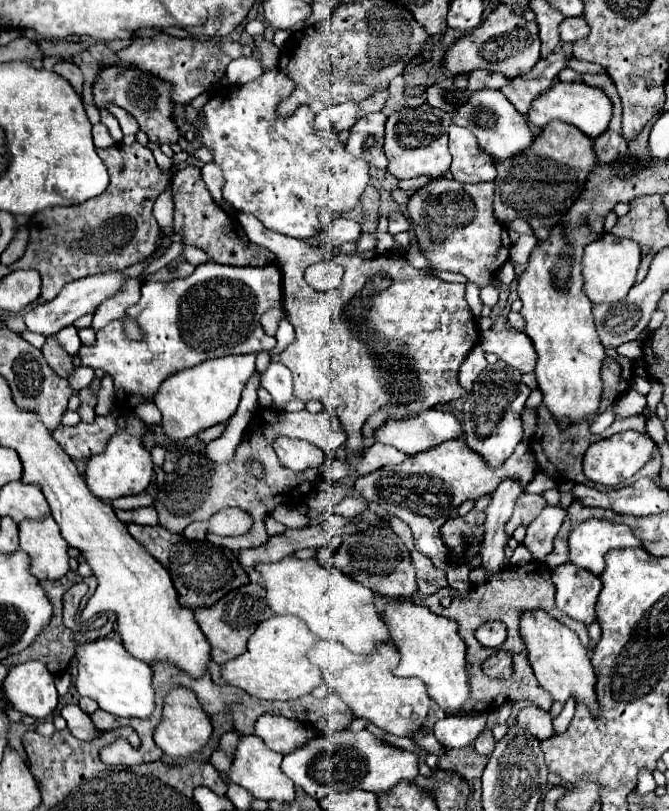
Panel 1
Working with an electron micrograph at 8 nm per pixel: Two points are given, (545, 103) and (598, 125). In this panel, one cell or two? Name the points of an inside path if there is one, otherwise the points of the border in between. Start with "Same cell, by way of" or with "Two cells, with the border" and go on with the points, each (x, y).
Same cell, by way of (571, 116)

